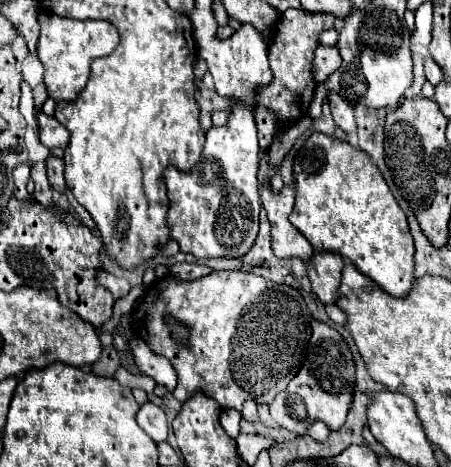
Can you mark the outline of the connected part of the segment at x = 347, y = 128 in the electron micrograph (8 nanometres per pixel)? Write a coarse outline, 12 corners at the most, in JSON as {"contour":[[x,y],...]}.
{"contour":[[328,94],[334,122],[354,132],[354,112],[346,100]]}

